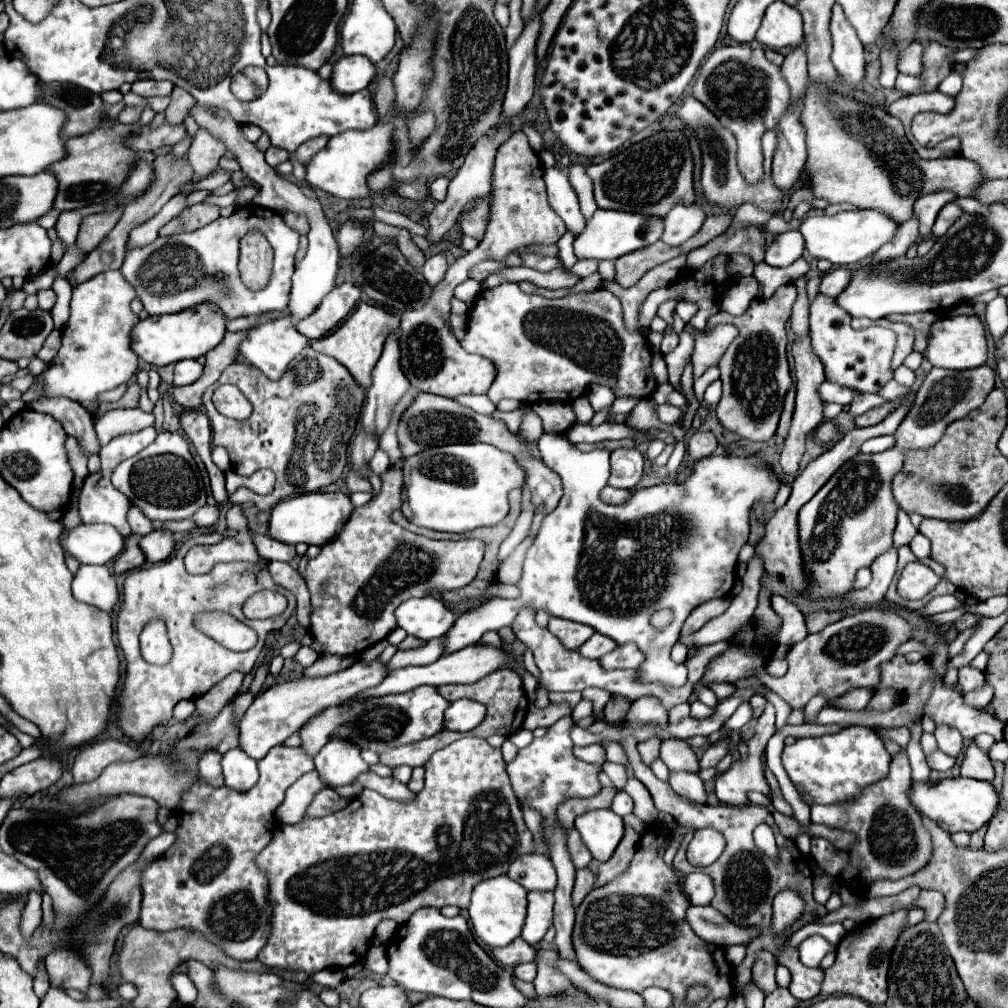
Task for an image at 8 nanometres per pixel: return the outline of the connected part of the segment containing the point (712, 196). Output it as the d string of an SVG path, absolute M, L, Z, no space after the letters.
M688 96L682 106L676 110L676 114L690 126L696 130L698 138L700 138L700 148L702 148L702 190L708 198L708 202L712 204L720 204L720 206L726 206L726 208L738 208L740 204L744 202L754 202L756 206L764 208L764 210L780 210L782 206L782 200L780 200L780 192L776 192L776 186L774 186L772 180L772 160L776 148L778 148L778 136L776 132L768 130L764 136L762 136L762 156L764 156L764 176L760 182L756 184L750 184L746 182L746 178L740 174L738 170L738 164L736 164L736 138L732 136L732 132L728 132L728 128L724 128L716 116L712 116L712 112L708 112L708 108L704 108L704 104L700 104L696 98Z

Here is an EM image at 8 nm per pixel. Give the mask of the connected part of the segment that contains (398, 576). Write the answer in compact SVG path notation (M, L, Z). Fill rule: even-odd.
M388 470L382 476L382 490L368 504L354 508L352 516L344 524L342 532L322 546L322 552L308 560L306 568L306 584L312 594L312 614L310 628L312 636L322 644L322 654L334 656L352 656L360 654L380 640L384 640L394 630L394 610L414 596L426 596L428 590L454 590L462 588L476 578L478 566L484 558L484 542L482 540L430 540L426 536L412 534L402 526L390 520L390 512L400 508L400 488L402 488L402 472Z

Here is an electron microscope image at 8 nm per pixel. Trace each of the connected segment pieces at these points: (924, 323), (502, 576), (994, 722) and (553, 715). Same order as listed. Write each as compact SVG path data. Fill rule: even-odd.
M920 312L920 314L912 314L912 316L896 316L896 320L900 322L910 322L916 328L916 342L914 342L914 350L916 352L924 352L926 344L928 344L928 336L930 336L930 328L932 324L938 320L936 314L932 312Z
M526 536L518 546L516 550L500 564L500 570L498 570L498 580L502 584L518 584L520 576L522 576L522 562L524 562L524 556L526 556L526 550L532 546L534 542L534 536Z
M942 690L942 692L934 692L932 694L932 702L928 702L928 710L934 716L936 724L948 724L958 728L958 732L966 738L972 740L976 734L980 732L988 732L992 734L996 740L1002 740L1002 732L1004 732L1004 722L1000 722L1000 718L996 718L994 714L988 714L984 710L976 710L968 704L964 704L964 698L960 692L956 690ZM982 712L982 720L968 720L968 714L980 714Z
M548 704L546 708L536 708L536 706L528 706L526 718L524 718L524 728L526 730L534 730L538 726L552 726L556 720L570 716L572 714L572 706L568 704Z

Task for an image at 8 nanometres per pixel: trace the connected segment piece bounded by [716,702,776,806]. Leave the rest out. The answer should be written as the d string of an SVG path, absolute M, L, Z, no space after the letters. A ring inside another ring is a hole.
M768 702L762 716L758 718L758 724L756 724L756 734L748 740L748 756L742 760L736 760L732 762L732 766L724 772L724 774L718 774L716 776L716 796L722 804L732 804L732 806L744 806L748 802L748 792L756 790L756 792L762 792L764 796L770 796L770 786L764 778L764 766L762 766L762 752L766 748L766 742L768 738L776 732L774 728L774 706Z

